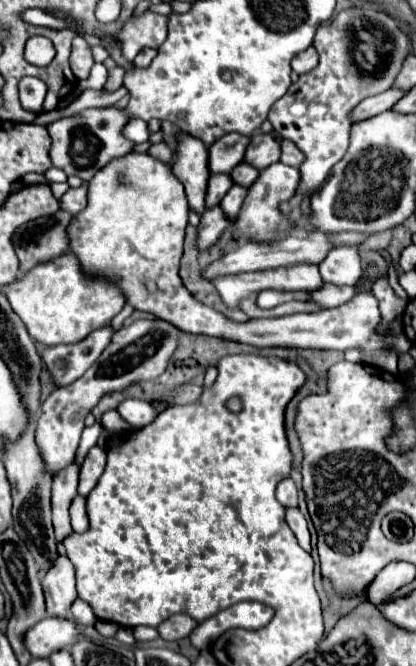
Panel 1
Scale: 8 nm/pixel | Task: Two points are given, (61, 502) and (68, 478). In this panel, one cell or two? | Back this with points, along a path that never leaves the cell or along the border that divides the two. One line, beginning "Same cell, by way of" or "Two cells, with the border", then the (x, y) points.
Same cell, by way of (65, 493)

